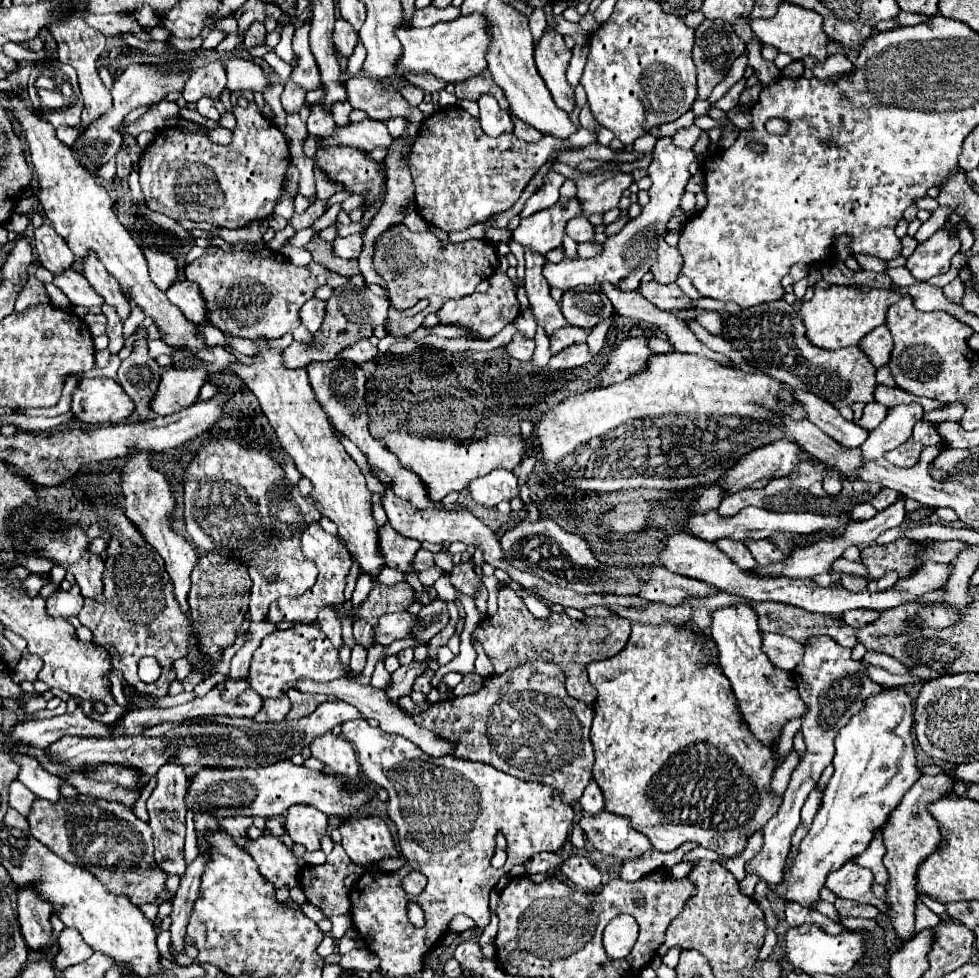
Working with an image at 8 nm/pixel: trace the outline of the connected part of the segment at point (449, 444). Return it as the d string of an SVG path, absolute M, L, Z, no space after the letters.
M392 432L386 436L384 444L398 456L398 460L414 470L422 482L426 482L430 496L440 502L448 492L464 490L474 478L490 474L494 468L514 470L522 462L528 442L522 436L508 436L508 434L494 434L478 442L454 442L450 438L426 438L426 436L412 436L406 432Z

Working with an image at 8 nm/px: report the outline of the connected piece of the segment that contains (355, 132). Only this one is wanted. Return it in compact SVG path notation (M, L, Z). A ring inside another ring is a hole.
M370 118L358 124L350 124L346 128L338 128L332 138L338 144L344 144L356 150L364 150L364 152L372 152L378 146L390 148L390 144L394 142L386 124L378 120L370 120Z

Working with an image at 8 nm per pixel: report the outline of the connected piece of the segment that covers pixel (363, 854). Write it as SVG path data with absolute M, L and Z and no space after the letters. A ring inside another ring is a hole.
M380 816L352 818L340 826L342 846L356 866L372 866L382 858L398 858L390 826Z

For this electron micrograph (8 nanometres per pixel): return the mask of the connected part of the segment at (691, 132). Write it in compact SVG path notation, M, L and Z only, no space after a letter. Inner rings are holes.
M690 126L690 128L684 128L684 130L678 130L674 134L674 142L678 142L678 146L682 148L694 148L694 144L698 142L700 138L700 128L698 126Z

